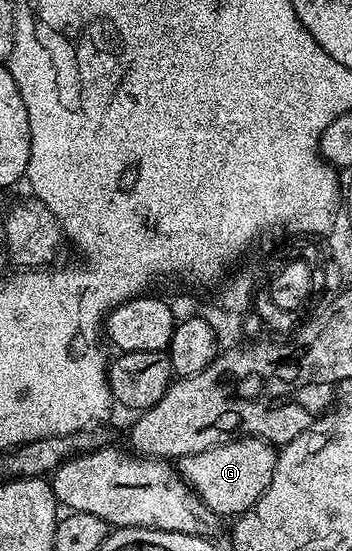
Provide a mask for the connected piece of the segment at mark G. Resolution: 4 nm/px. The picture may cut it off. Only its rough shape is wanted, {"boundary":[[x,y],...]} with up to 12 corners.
{"boundary":[[239,437],[177,460],[219,517],[268,489],[275,444]]}

